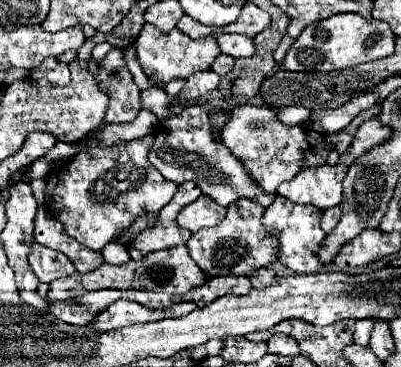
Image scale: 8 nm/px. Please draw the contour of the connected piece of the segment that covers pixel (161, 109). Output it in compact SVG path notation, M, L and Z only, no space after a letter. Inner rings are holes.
M148 88L142 92L142 108L154 112L160 120L168 118L168 106L170 106L172 98L168 96L160 96L158 88Z

